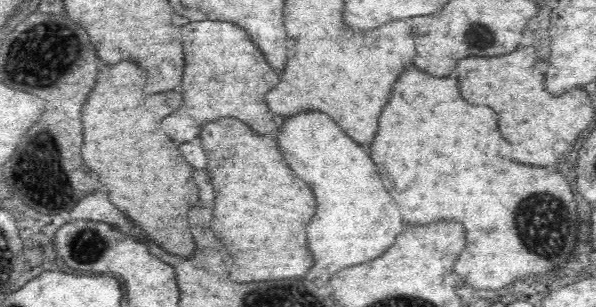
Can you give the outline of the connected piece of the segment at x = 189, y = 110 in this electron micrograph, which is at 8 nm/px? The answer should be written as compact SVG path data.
M195 21L183 27L183 41L187 61L181 82L184 100L177 113L161 121L169 139L193 141L205 125L222 117L240 119L261 135L278 129L266 95L280 82L281 72L271 69L245 29L226 21Z

